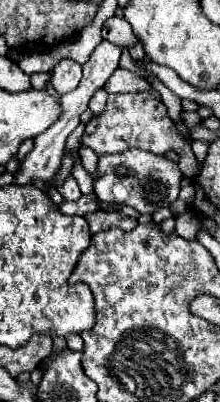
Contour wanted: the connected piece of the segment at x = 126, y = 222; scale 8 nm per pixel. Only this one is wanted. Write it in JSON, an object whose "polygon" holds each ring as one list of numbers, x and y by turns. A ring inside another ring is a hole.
{"polygon":[[98,210,98,212,92,212,92,214,86,214,84,216,88,220,88,226,90,226,90,234,98,234,102,230,108,230,112,226,116,228,122,228,122,230,132,230,138,222,122,212,104,212,104,210]]}

